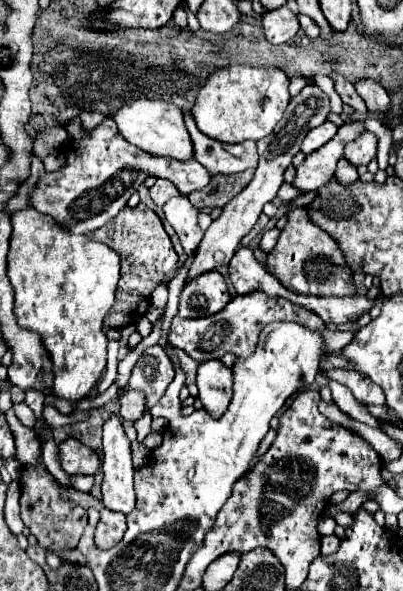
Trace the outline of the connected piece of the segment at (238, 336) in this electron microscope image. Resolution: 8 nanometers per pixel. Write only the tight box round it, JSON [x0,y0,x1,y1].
[167,290,353,362]

